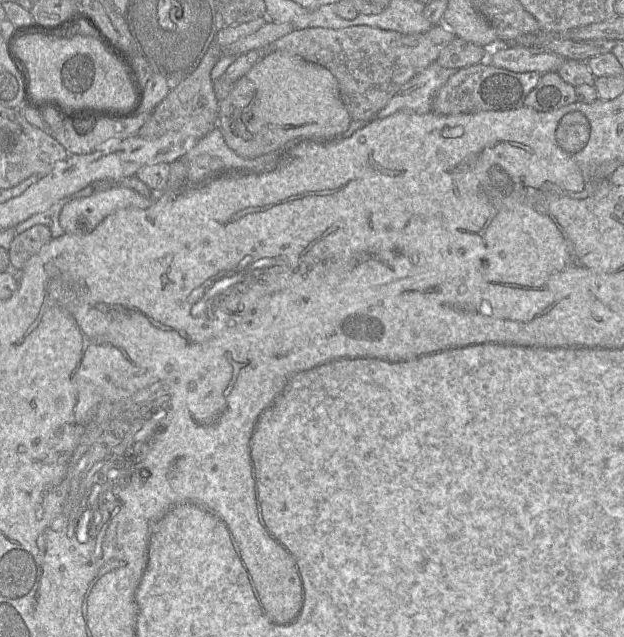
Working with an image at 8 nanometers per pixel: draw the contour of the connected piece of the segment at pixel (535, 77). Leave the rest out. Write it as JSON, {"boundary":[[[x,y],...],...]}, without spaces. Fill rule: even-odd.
{"boundary":[[[488,62],[465,67],[455,72],[437,92],[431,112],[455,115],[516,109],[524,106],[526,96],[538,84],[540,77],[538,72],[512,72]]]}

